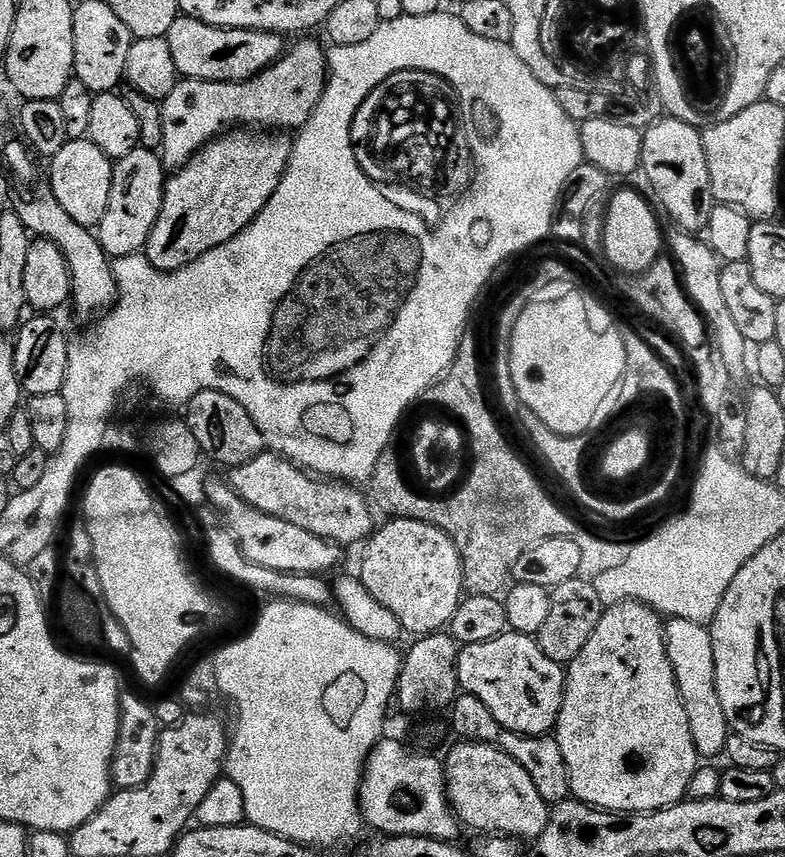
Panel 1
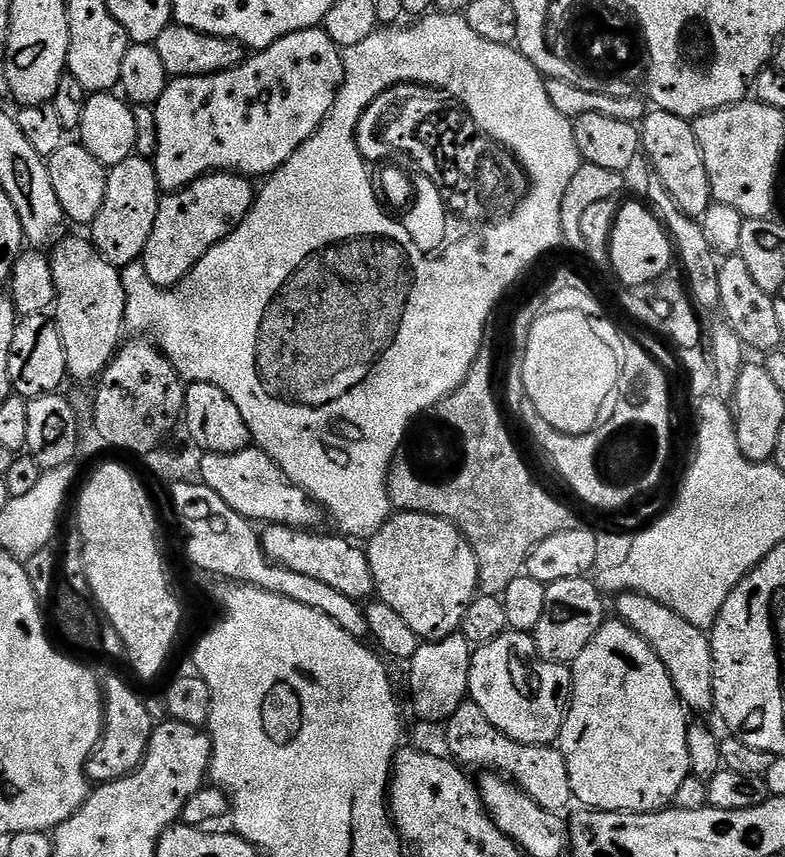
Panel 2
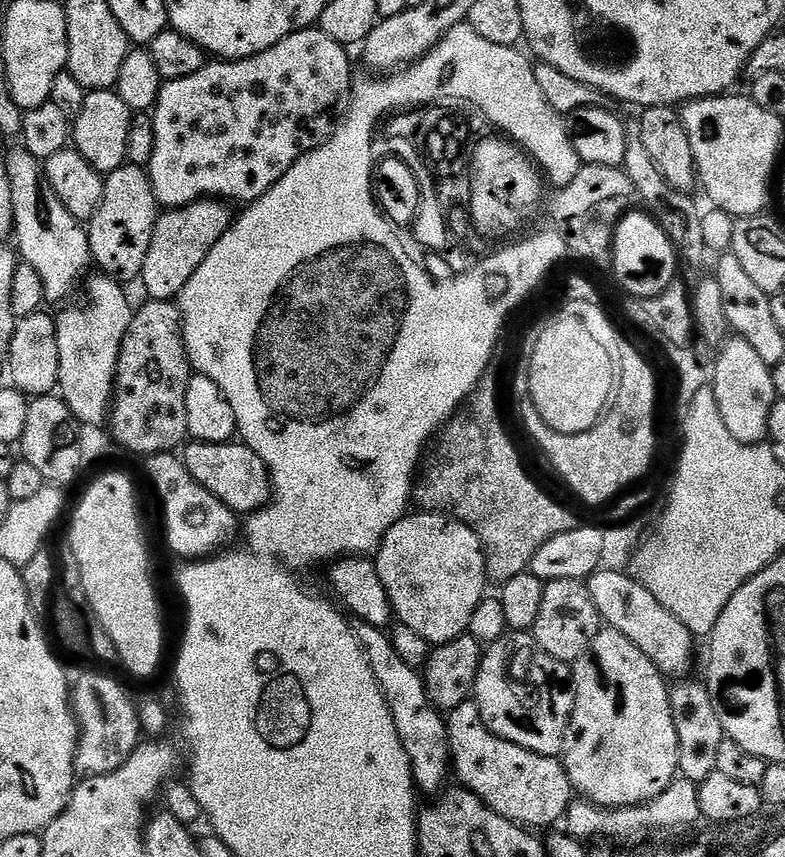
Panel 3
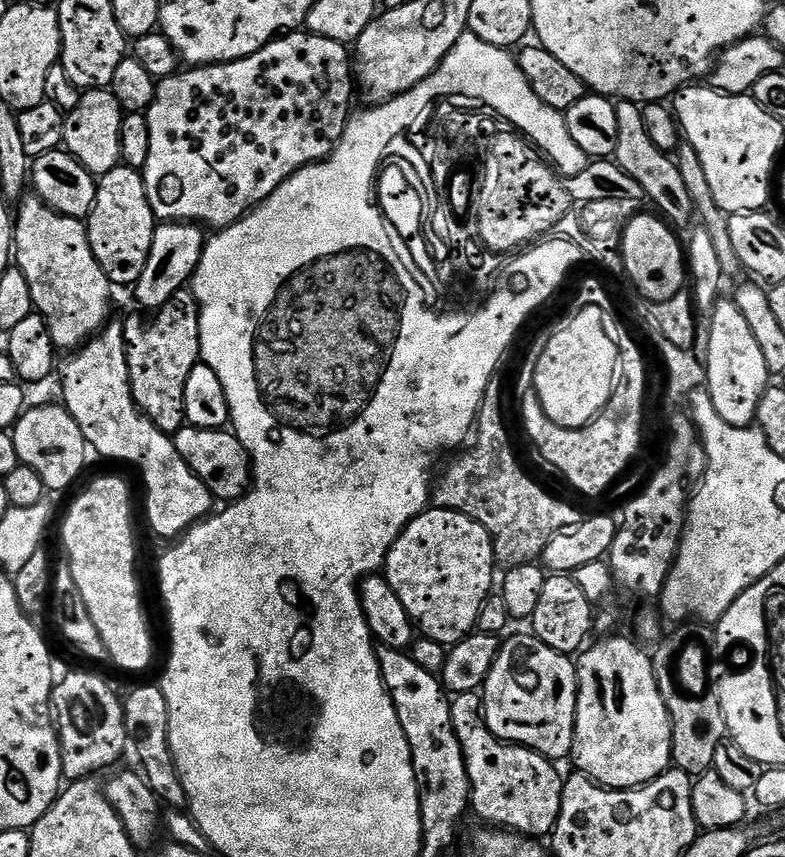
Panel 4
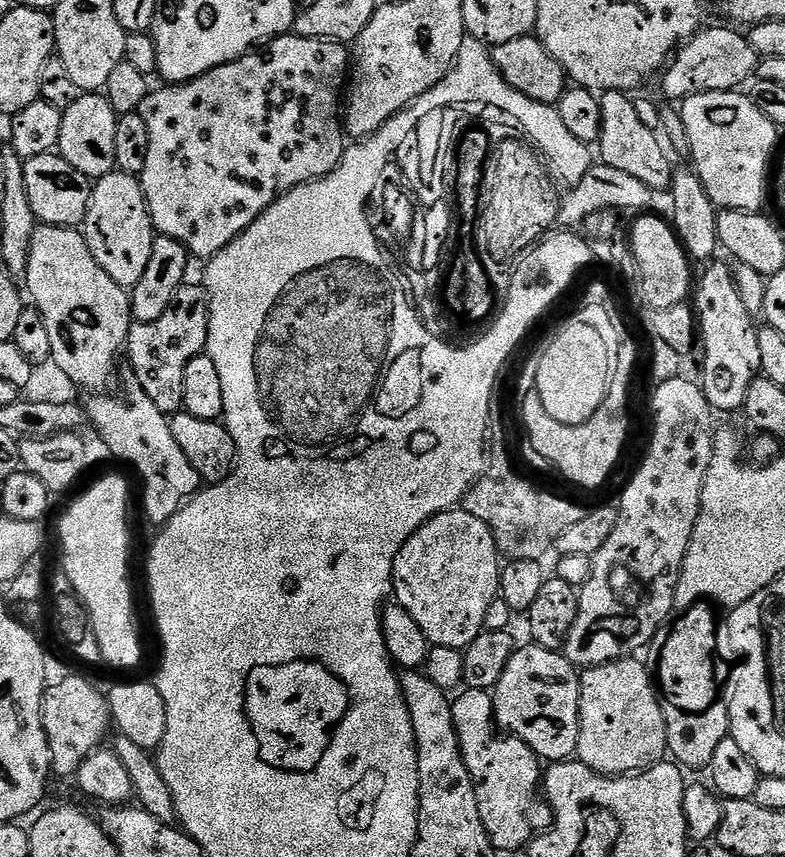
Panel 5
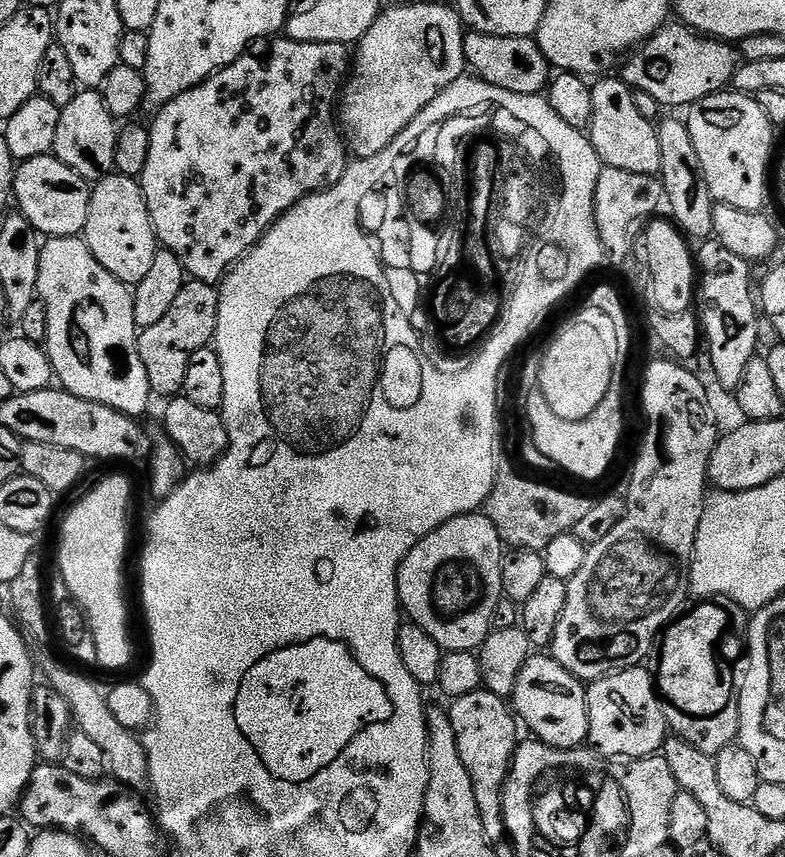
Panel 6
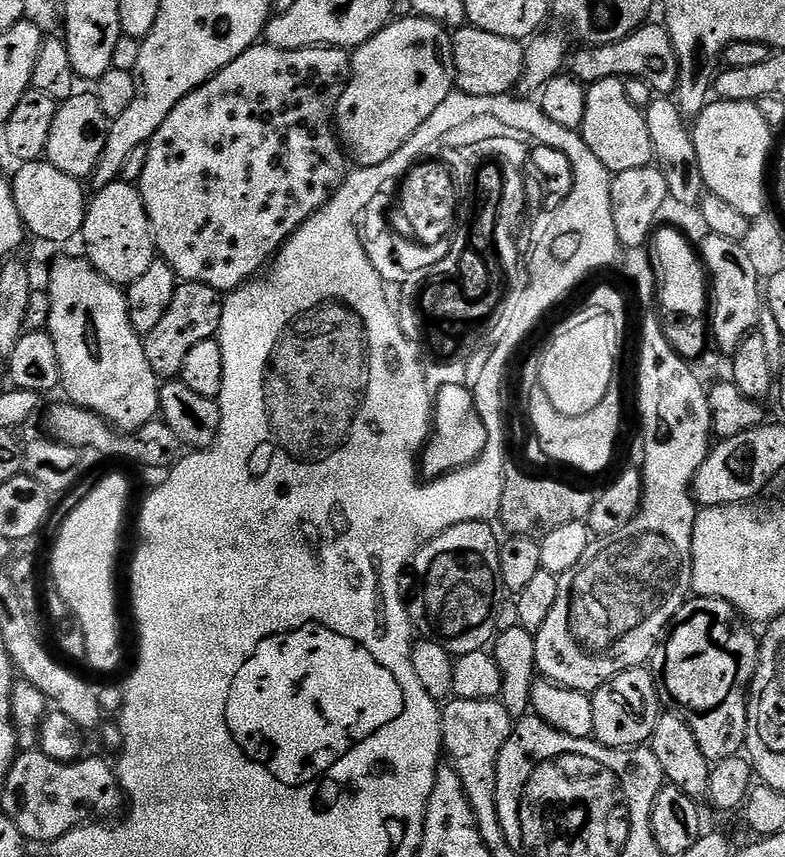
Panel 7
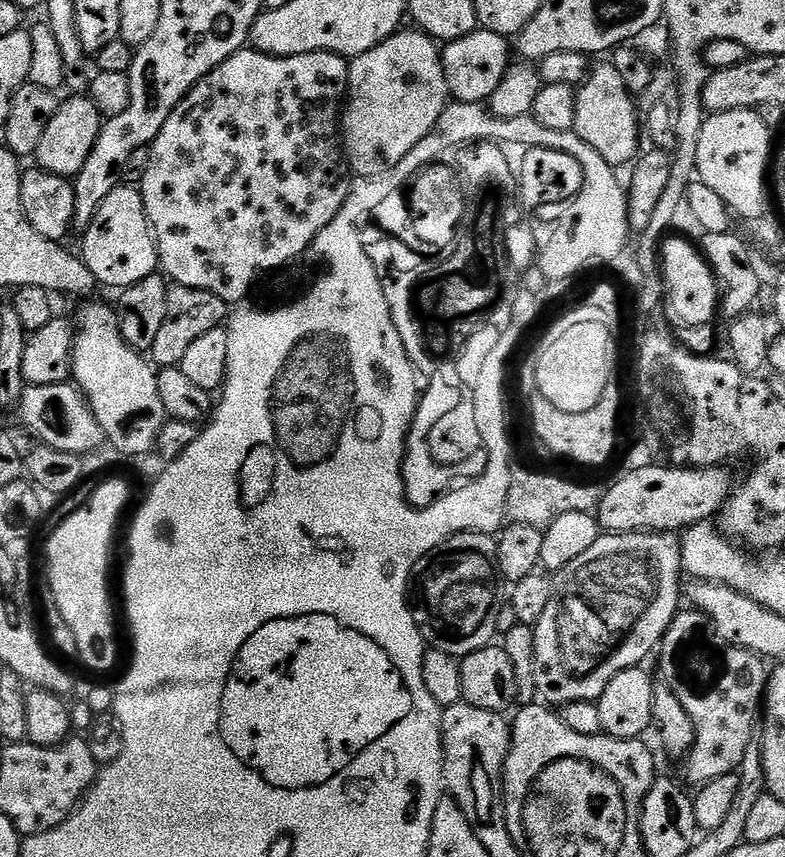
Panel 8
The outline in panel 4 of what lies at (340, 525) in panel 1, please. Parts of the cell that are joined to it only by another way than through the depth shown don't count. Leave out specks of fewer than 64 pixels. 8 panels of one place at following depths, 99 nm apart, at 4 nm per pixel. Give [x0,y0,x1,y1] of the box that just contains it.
[175,426,252,502]

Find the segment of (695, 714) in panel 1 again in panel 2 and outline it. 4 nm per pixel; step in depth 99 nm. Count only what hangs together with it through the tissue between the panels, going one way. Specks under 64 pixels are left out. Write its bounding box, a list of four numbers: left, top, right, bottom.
[615,592,716,713]

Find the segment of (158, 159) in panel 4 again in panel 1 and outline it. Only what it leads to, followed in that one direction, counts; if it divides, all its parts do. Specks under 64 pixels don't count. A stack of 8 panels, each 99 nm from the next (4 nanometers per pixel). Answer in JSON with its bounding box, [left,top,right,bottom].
[160,38,328,170]

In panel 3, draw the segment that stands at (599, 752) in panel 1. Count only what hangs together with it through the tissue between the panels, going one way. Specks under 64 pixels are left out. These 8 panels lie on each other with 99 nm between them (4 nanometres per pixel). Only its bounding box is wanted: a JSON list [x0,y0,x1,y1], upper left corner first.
[562,627,680,808]

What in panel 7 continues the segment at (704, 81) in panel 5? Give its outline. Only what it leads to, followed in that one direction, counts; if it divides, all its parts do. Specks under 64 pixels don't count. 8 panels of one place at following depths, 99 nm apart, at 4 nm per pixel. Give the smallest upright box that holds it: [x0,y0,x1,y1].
[570,23,680,94]

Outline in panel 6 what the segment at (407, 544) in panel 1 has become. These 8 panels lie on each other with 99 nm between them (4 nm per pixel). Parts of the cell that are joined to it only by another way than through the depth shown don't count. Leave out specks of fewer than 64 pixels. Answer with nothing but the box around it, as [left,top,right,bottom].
[396,512,506,652]

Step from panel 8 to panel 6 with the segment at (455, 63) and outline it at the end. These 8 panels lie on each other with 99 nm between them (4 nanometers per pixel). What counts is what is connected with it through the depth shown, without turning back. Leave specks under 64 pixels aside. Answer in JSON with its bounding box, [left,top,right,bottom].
[464,31,554,95]

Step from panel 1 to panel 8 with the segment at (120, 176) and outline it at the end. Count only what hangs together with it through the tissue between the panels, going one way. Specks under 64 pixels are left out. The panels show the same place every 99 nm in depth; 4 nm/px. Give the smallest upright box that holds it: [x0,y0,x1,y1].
[82,186,157,290]

